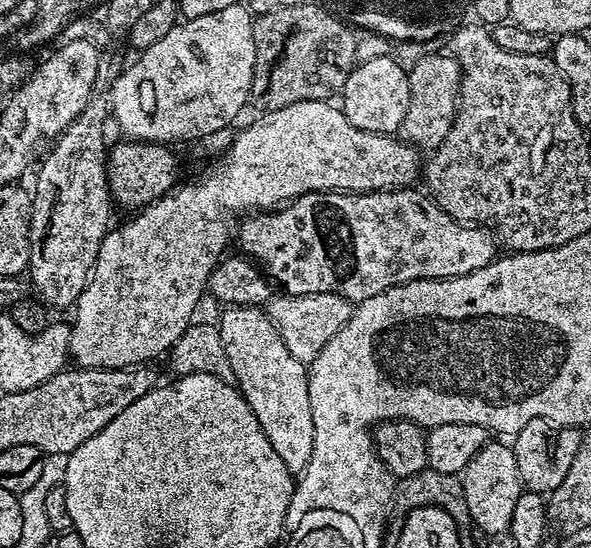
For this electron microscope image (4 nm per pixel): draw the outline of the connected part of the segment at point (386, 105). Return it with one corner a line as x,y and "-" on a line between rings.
390,55
360,62
352,69
341,92
341,110
345,117
353,125
357,125
357,129
378,135
395,135
401,121
405,121
405,109
409,109
407,73

